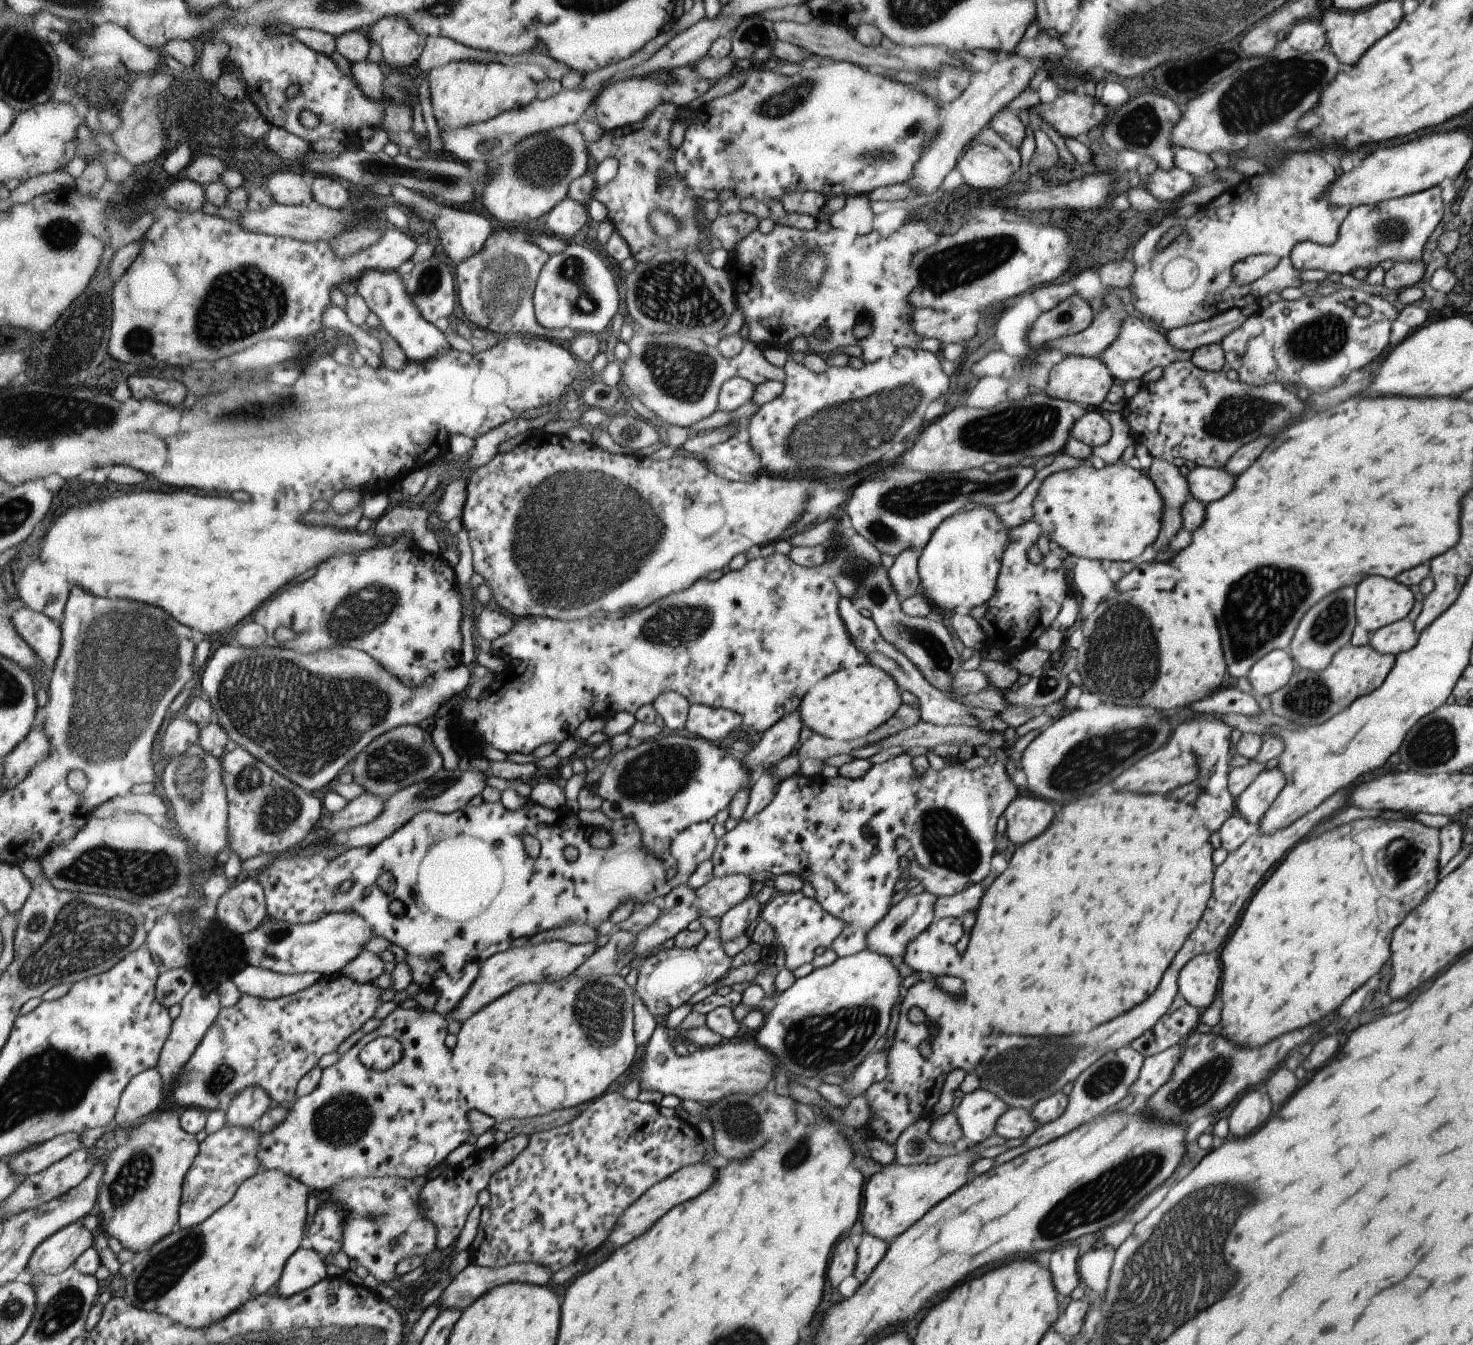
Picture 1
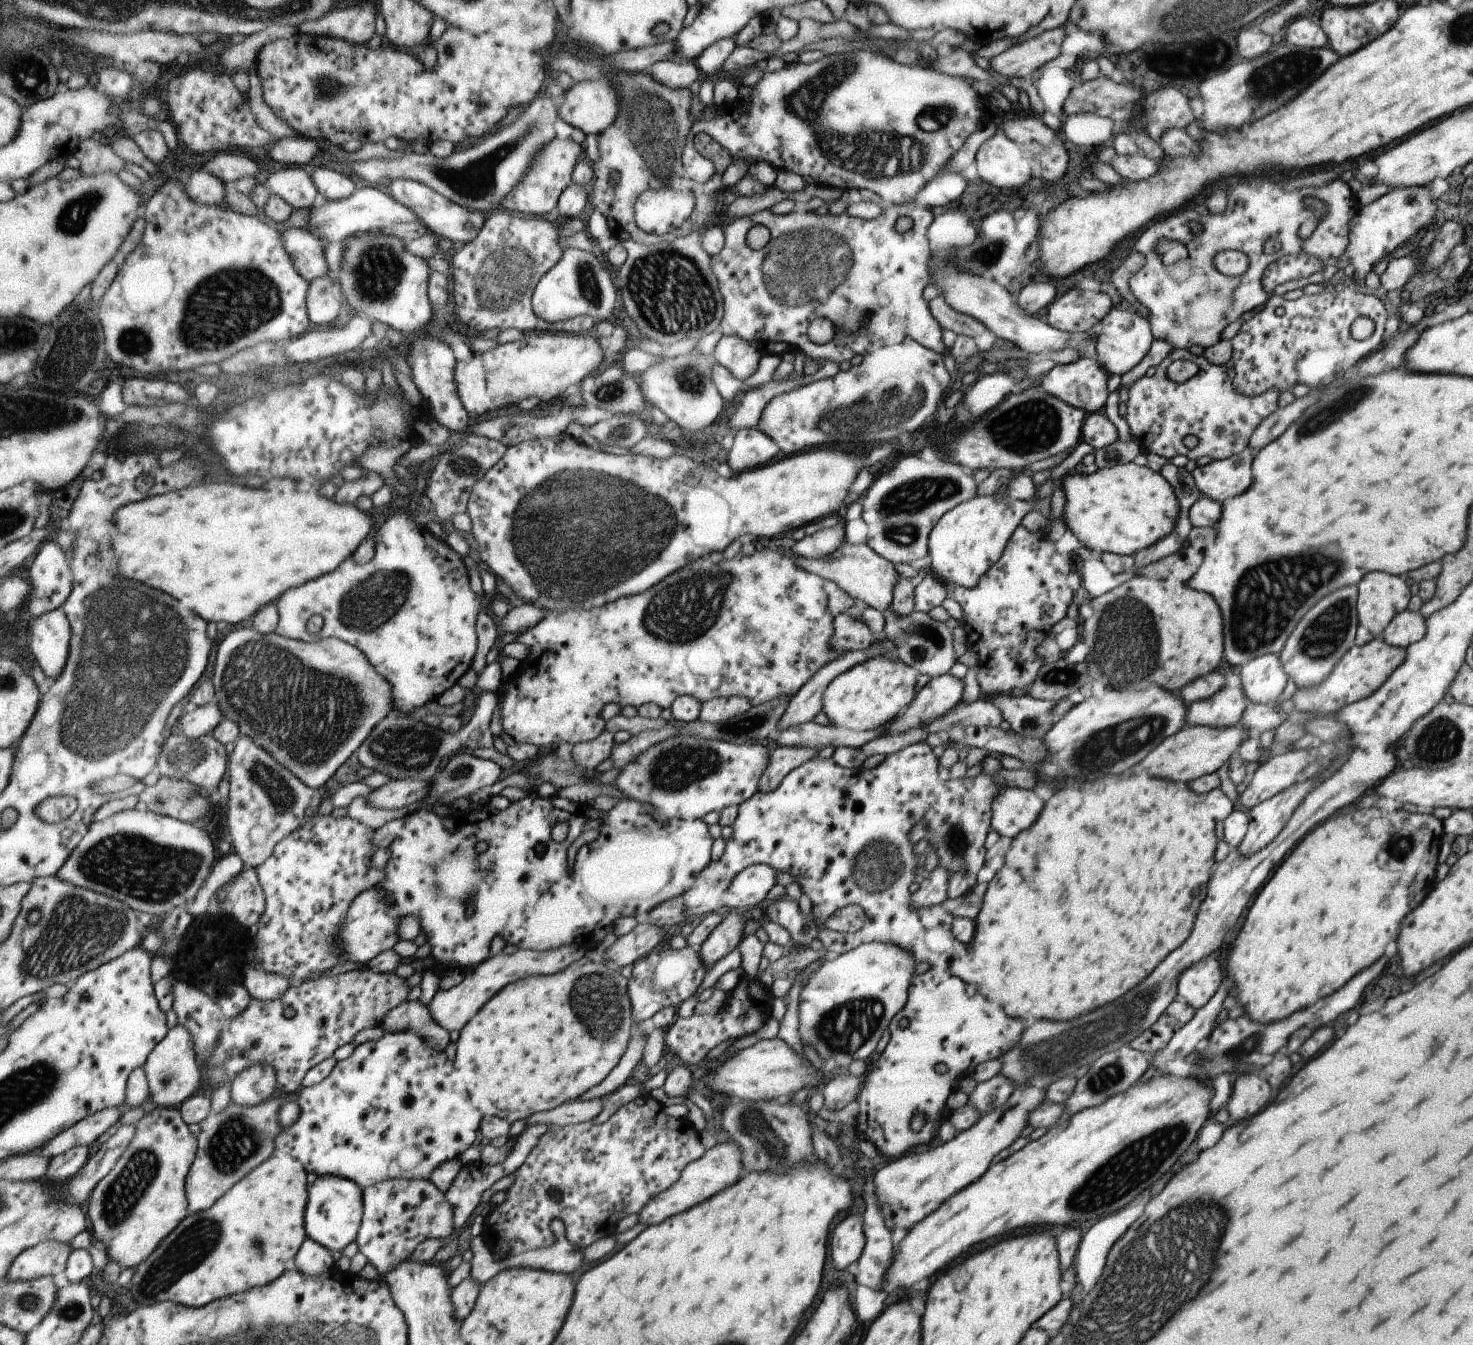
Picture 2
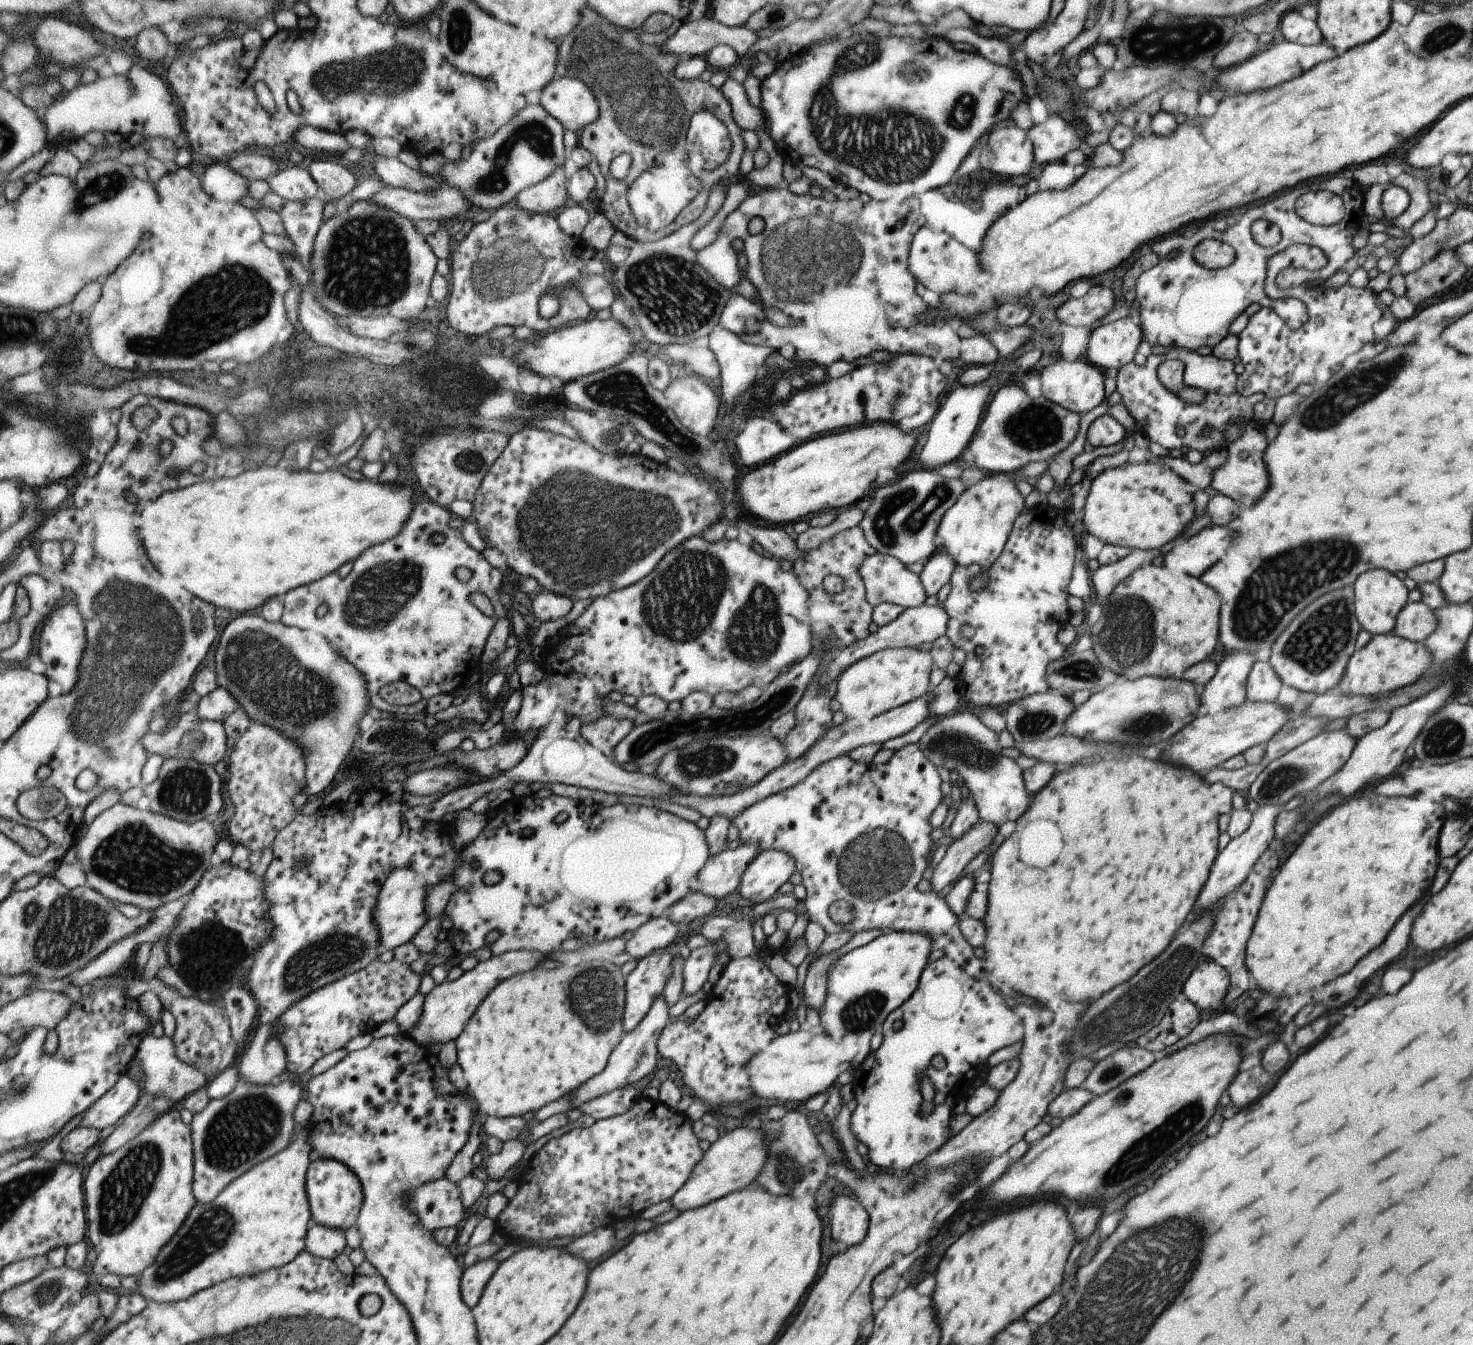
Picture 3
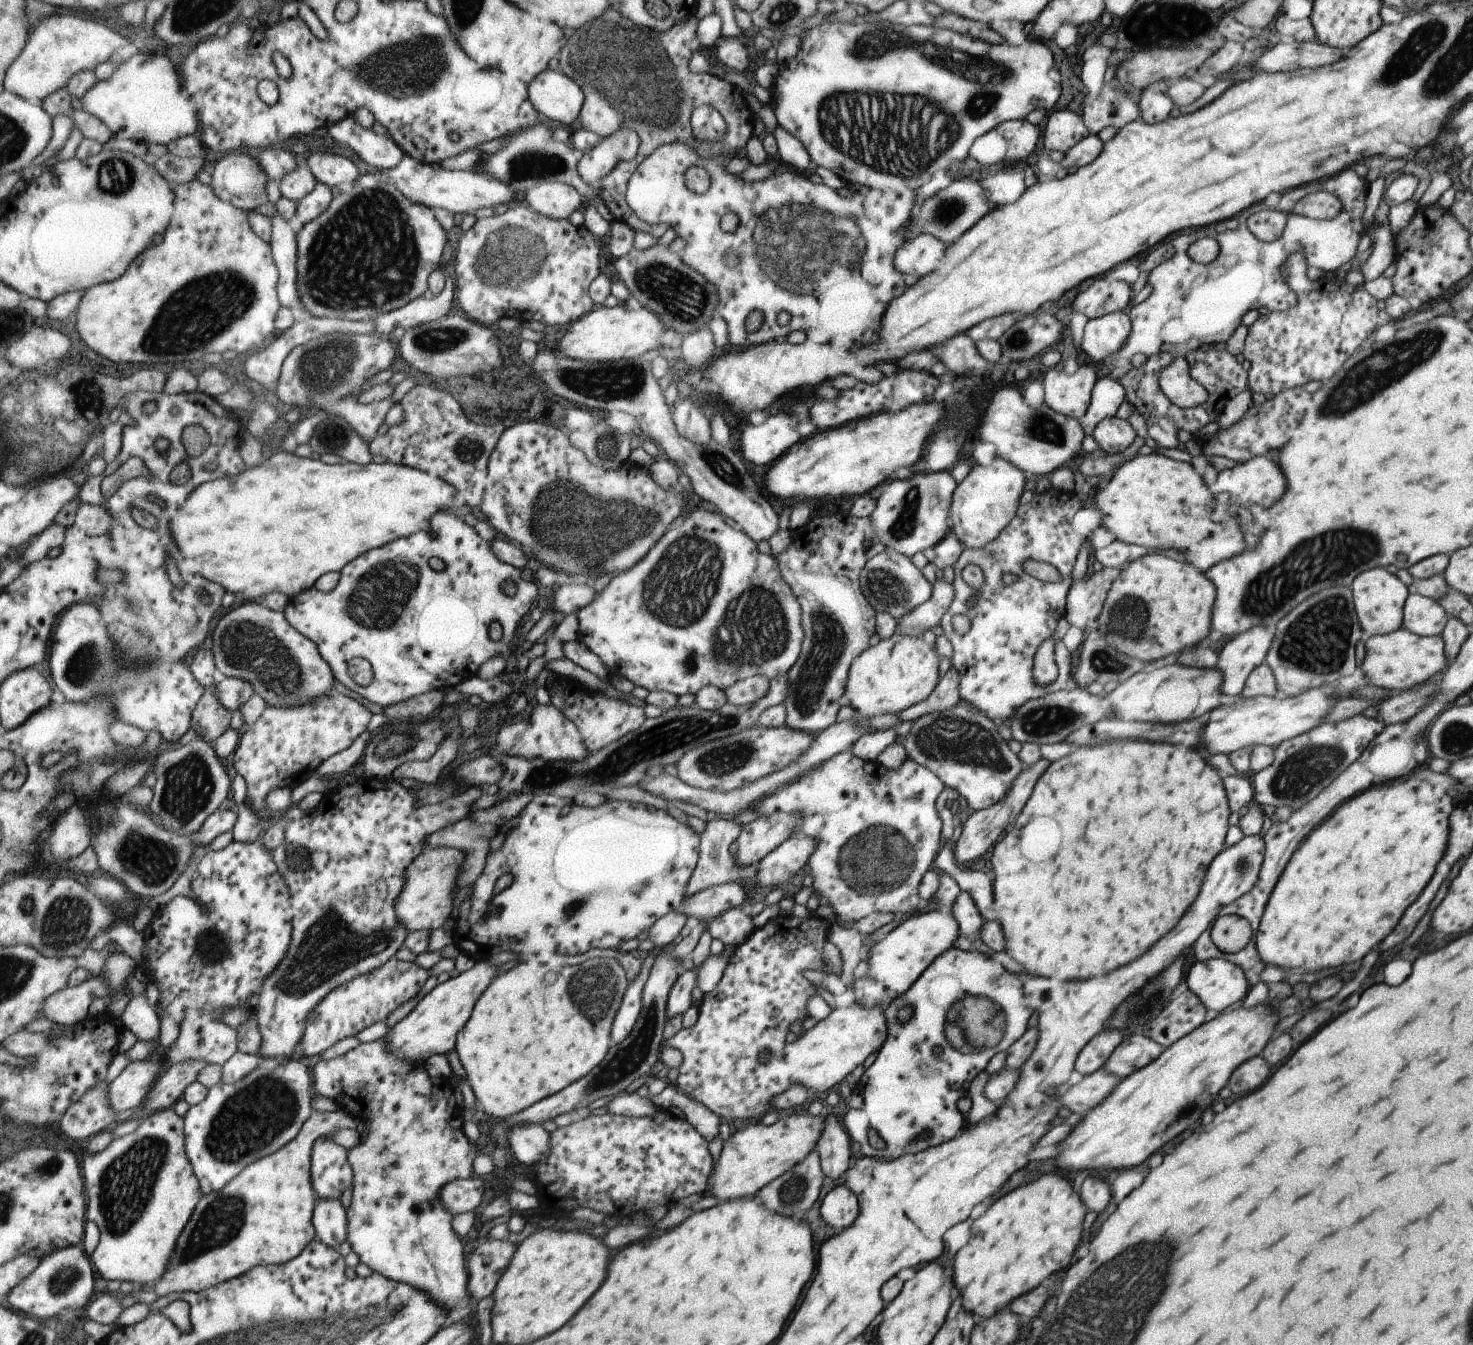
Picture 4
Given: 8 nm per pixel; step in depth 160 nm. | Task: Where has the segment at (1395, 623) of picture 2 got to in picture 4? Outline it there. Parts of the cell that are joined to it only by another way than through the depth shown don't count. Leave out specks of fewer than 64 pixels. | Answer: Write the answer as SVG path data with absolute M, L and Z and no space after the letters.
M1411 593L1402 608L1402 627L1420 637L1437 636L1447 620L1447 613L1431 597Z

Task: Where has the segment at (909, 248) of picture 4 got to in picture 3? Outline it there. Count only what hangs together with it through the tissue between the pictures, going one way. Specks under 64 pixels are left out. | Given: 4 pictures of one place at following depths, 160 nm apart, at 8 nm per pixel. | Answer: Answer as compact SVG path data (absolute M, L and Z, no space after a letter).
M921 225L913 235L906 258L907 270L927 290L941 292L971 293L979 290L979 266L975 260L975 252L961 246L949 233L934 231L927 225Z

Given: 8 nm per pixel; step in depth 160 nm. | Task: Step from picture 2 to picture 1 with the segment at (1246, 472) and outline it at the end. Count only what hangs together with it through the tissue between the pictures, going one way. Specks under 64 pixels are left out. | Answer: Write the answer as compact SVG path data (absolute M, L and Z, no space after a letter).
M1190 466L1185 477L1188 489L1203 506L1229 494L1234 487L1234 476L1223 467Z

